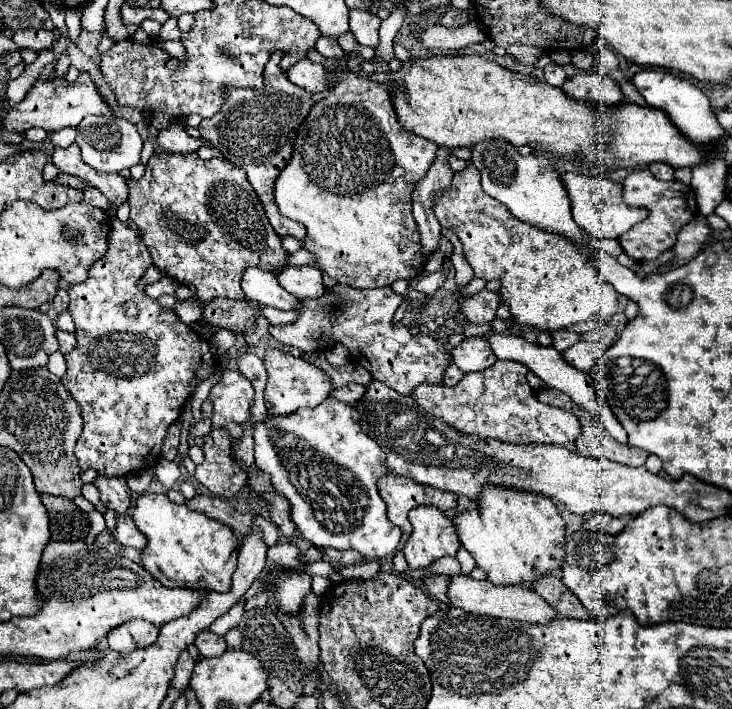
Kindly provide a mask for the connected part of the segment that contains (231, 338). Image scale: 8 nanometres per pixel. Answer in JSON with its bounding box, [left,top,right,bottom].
[210,330,236,356]

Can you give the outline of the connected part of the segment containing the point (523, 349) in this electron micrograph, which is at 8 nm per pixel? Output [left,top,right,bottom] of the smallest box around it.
[486,334,628,444]

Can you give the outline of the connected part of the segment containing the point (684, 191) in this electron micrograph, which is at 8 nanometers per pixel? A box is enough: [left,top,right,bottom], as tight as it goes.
[618,168,698,262]

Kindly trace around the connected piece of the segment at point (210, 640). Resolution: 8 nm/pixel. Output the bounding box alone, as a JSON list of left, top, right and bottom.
[194,630,228,658]

